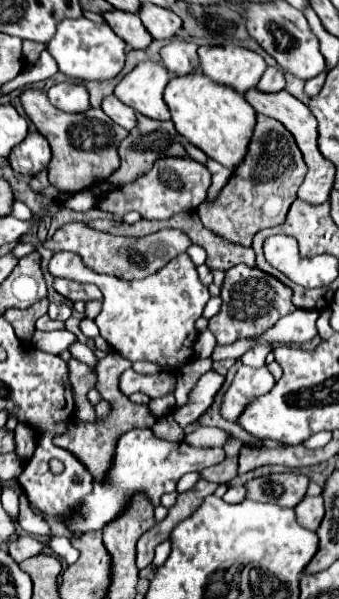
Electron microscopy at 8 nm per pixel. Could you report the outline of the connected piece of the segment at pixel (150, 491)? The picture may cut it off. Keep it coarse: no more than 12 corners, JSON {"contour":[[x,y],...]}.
{"contour":[[121,435],[107,479],[71,515],[71,533],[103,529],[147,493],[159,505],[189,471],[225,459],[159,439]]}

